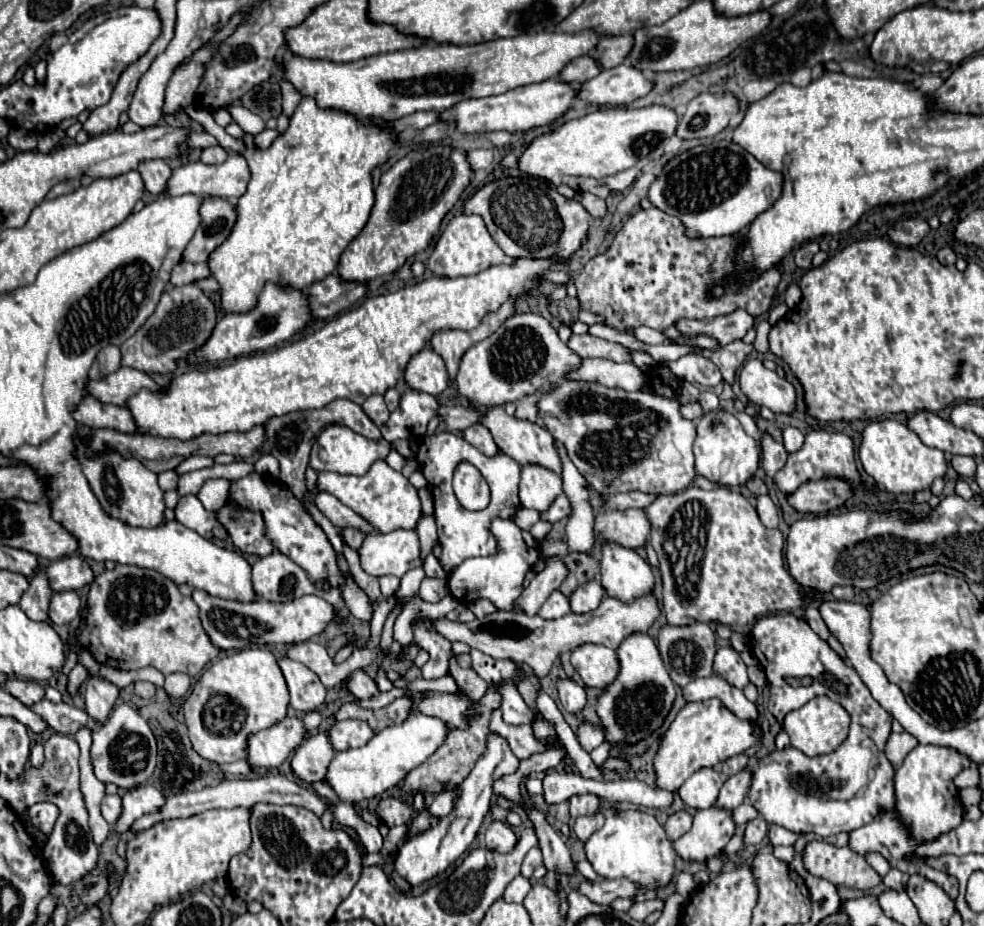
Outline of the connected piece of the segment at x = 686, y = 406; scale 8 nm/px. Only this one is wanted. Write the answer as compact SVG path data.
M684 402L684 404L680 404L680 412L690 422L696 422L704 414L704 410L702 410L702 406L698 402Z

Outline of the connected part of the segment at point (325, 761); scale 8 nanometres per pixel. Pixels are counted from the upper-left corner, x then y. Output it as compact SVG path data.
M316 732L308 736L294 752L292 770L298 778L302 778L308 784L324 780L334 754L336 750L332 748L328 732Z

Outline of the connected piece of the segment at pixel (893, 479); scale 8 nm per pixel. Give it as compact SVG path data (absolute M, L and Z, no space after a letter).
M890 418L870 422L864 428L858 456L866 474L870 474L878 486L882 486L892 494L900 494L900 492L912 494L912 492L930 488L934 478L942 478L948 470L942 450L926 446L918 438L918 434L908 428L908 424L890 420Z

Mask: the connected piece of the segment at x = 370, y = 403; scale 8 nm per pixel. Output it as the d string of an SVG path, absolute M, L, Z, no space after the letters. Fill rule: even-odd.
M374 394L374 396L366 398L366 402L362 404L362 408L364 408L364 412L368 414L368 418L376 426L382 426L388 420L388 416L390 416L390 412L388 412L388 408L384 404L384 398L380 394Z

